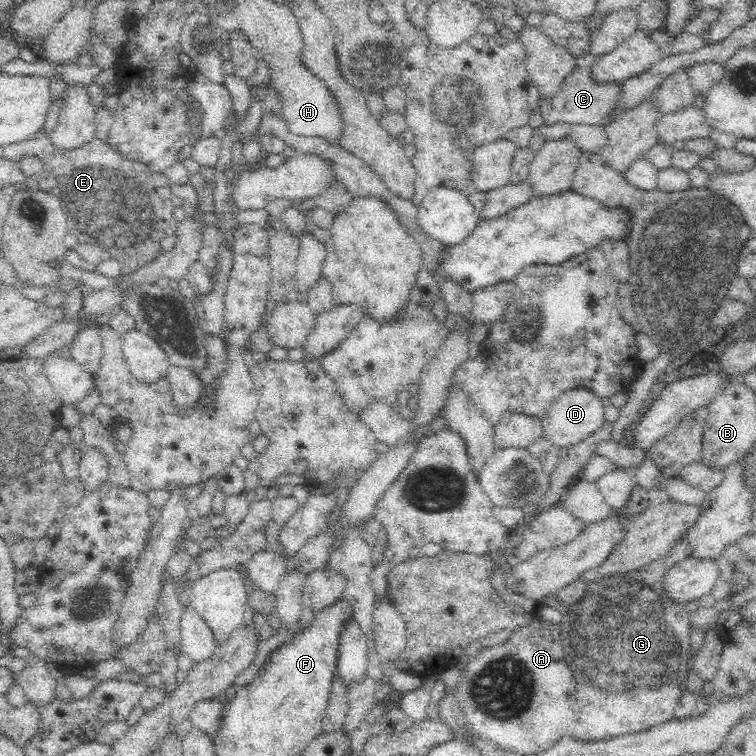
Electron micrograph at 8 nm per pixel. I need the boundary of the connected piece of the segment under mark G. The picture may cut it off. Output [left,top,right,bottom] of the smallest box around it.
[560,532,694,740]

